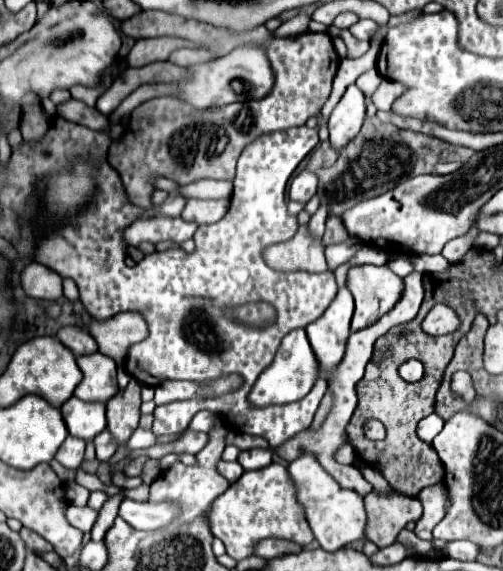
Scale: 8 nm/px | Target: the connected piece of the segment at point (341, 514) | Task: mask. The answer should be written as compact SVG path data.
M303 455L287 467L287 473L297 489L297 501L305 511L305 517L315 533L315 539L325 551L337 551L365 537L363 531L365 531L367 515L365 515L363 499L355 491L341 489L337 481L327 471L323 471L317 459L313 459L311 455Z

